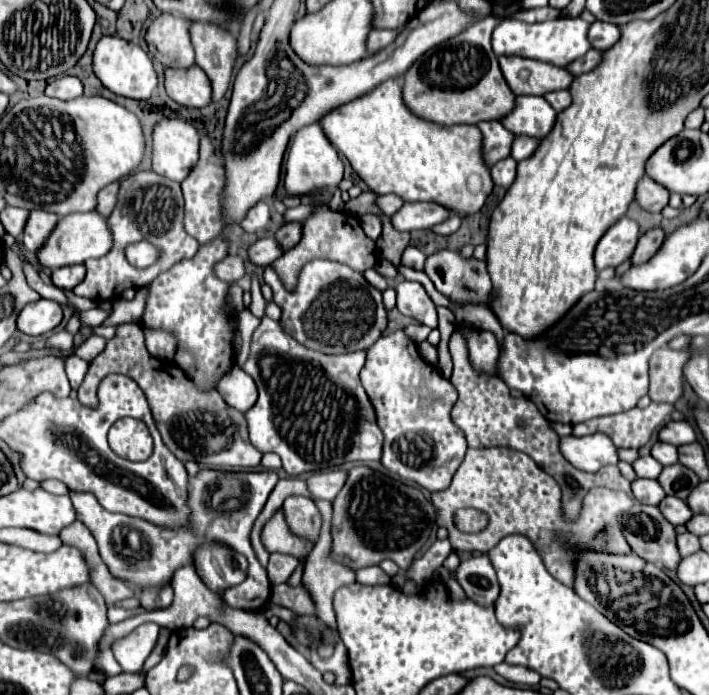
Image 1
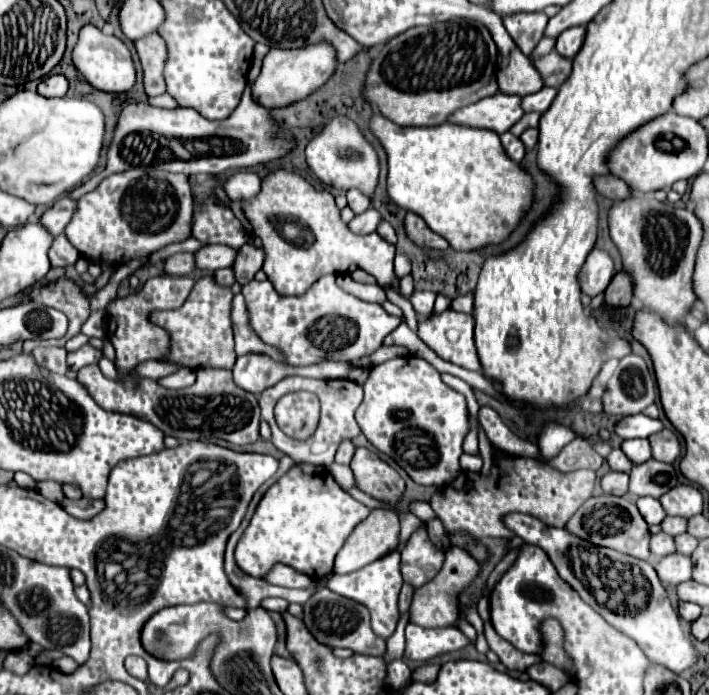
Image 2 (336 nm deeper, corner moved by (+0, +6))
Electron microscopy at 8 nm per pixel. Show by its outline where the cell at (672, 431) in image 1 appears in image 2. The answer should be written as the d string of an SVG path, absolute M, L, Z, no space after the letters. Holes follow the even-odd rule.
M628 415L616 425L616 433L622 439L636 439L636 437L650 437L652 433L660 433L664 429L660 419L652 419L646 415Z

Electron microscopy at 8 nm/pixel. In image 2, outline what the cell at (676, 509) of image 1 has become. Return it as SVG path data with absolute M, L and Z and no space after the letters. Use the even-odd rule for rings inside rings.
M642 497L642 499L636 501L636 505L638 505L638 509L640 509L640 513L642 513L642 517L646 519L648 525L660 525L666 517L664 507L654 497Z

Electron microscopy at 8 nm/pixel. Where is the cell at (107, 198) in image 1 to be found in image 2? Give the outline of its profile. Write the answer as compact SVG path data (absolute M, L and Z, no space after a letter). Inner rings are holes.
M64 195L62 199L58 199L58 201L42 215L40 223L42 223L52 235L60 235L60 233L66 229L66 225L72 221L72 217L74 217L74 213L76 213L76 205L78 205L76 199Z

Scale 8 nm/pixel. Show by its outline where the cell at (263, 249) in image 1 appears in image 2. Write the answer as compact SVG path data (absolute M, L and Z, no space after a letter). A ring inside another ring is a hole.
M204 245L200 251L196 251L196 267L218 271L222 267L232 267L232 261L236 261L236 249L228 245Z

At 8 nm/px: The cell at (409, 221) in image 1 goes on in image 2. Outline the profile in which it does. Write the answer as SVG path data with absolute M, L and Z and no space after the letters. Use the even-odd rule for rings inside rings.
M370 207L370 209L366 209L364 213L356 215L356 217L348 223L348 227L350 227L354 233L362 233L362 235L366 235L366 233L376 231L380 223L382 223L382 215L380 215L380 211L376 211L374 207Z

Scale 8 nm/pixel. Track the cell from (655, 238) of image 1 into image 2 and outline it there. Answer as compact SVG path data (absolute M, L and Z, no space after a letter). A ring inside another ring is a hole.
M620 271L614 275L612 283L606 289L606 303L612 307L628 307L632 301L632 291L634 291L634 281L628 271Z

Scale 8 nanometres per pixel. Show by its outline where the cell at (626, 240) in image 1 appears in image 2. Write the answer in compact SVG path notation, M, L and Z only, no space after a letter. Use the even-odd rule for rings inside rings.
M592 249L578 275L582 291L590 297L596 297L598 293L606 291L612 277L614 277L614 259L610 257L610 253L604 249Z

